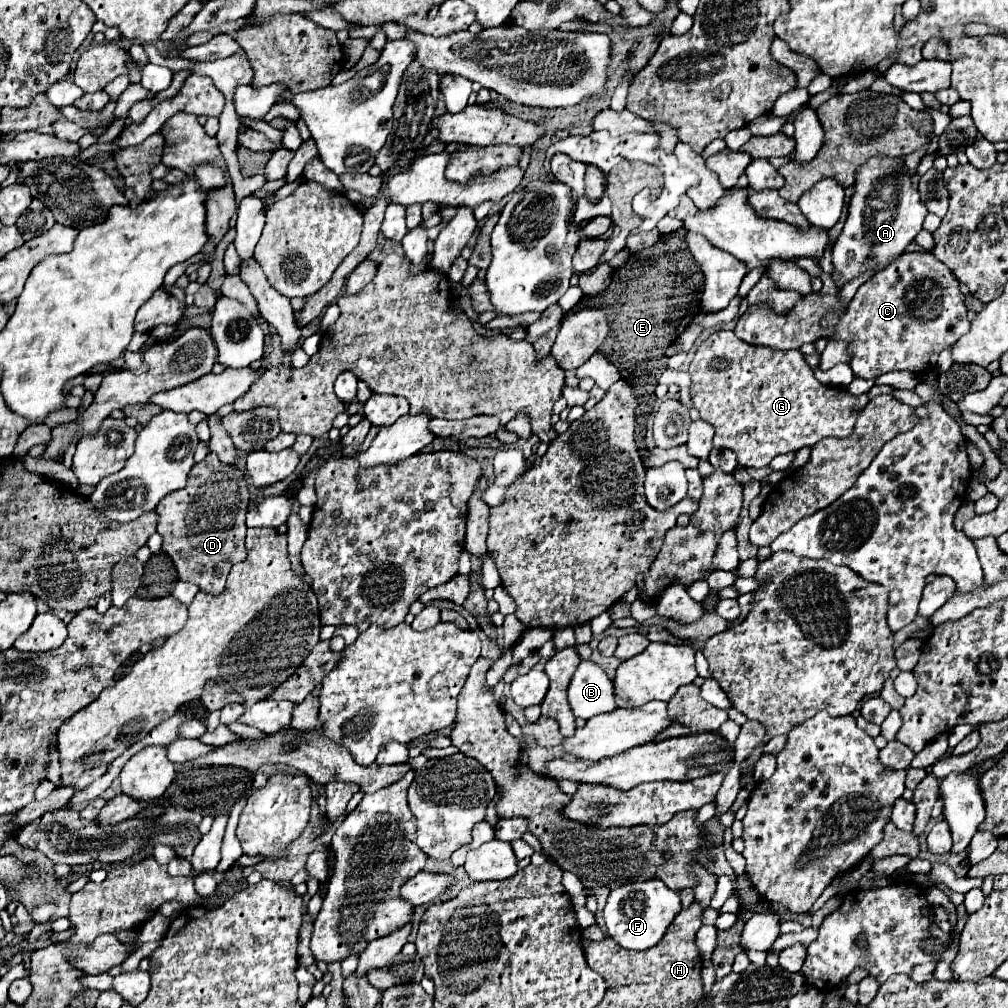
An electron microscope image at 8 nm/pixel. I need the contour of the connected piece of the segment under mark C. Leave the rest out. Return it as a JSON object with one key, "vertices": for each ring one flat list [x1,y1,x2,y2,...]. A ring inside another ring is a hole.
{"vertices":[[904,252,888,268,880,270,872,280,858,288,856,296,850,300,846,316,838,322,838,334,834,334,834,340,850,342,850,366,858,378,868,380,892,370,910,370,916,374,934,370,938,354,968,330,970,322,966,318,964,294,950,268,928,252]]}

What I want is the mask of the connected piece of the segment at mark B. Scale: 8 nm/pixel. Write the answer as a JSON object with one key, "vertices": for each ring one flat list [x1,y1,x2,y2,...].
{"vertices":[[582,660,578,670,572,676,568,686,568,702,576,714,576,718,590,720,592,716,614,712,614,682,606,676,606,672,594,664]]}

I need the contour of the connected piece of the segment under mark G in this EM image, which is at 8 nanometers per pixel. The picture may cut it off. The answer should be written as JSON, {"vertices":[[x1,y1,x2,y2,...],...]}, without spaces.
{"vertices":[[720,330,708,336,694,354,688,368,692,376,690,396,700,412,700,418,716,428,714,446,730,448,738,456,738,464,744,468,768,466,774,456,798,452,804,446,814,446,822,438,848,438,854,430,858,414,870,402,868,394,852,396,844,388,824,386,814,378,814,370,804,360,800,350,774,350,764,346,752,346,736,338,730,330]]}

